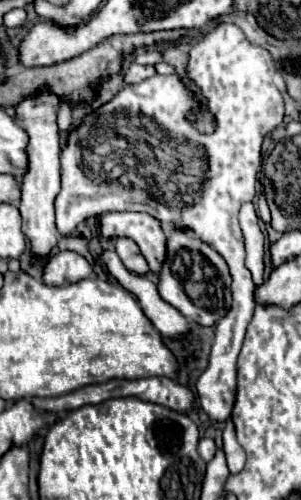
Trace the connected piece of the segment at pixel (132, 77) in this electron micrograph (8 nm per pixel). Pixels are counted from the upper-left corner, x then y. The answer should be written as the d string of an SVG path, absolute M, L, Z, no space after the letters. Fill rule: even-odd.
M131 64L131 68L125 70L123 82L125 82L125 84L137 84L137 82L141 82L141 80L145 80L145 78L149 78L149 76L153 76L153 74L155 74L155 70L153 70L151 66Z

